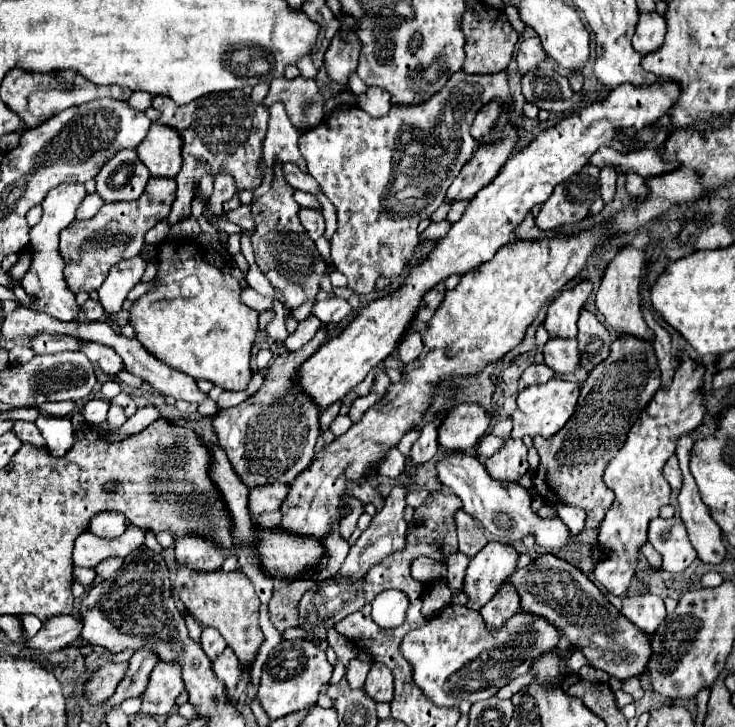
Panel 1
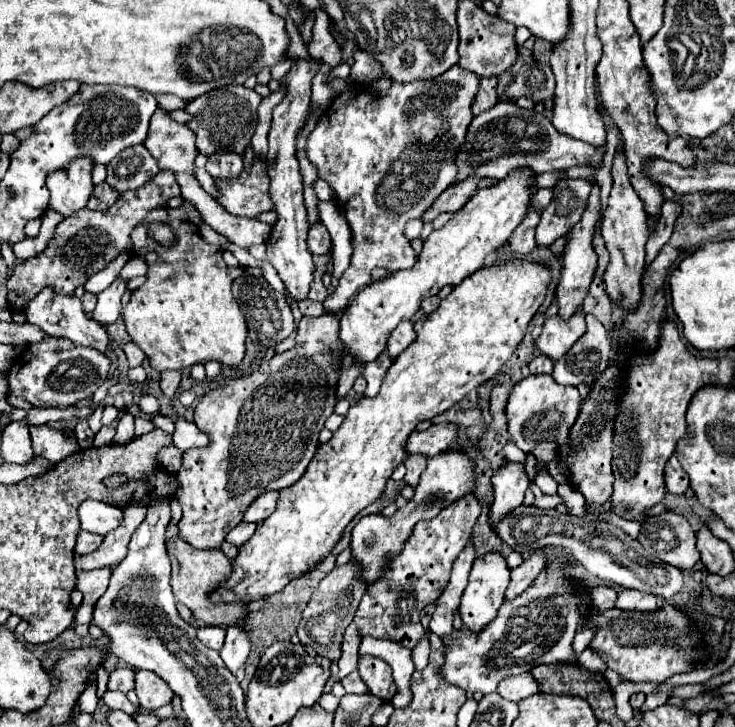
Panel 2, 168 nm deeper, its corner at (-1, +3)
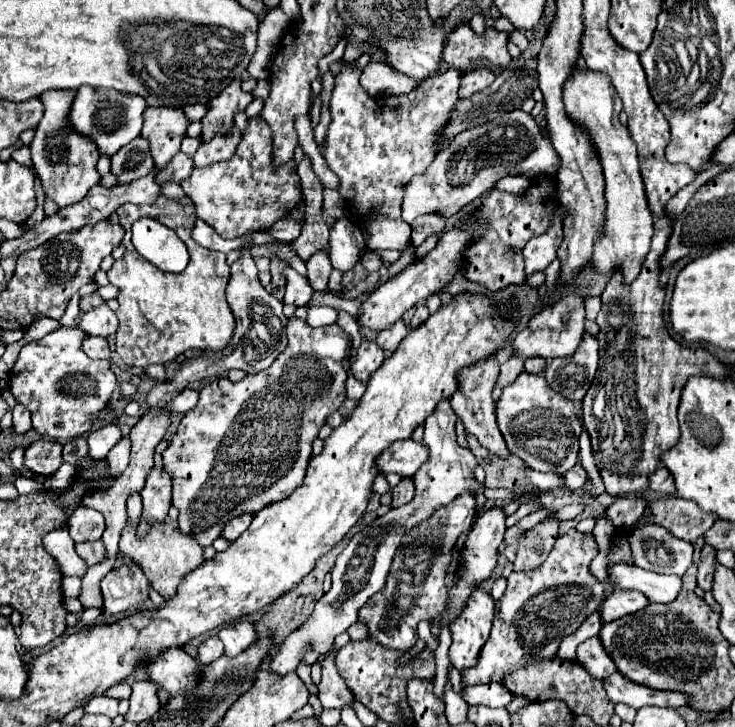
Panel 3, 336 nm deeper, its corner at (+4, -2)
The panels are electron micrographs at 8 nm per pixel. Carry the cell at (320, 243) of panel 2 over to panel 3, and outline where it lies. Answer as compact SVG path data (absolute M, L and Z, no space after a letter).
M325 251L315 253L315 255L307 261L307 279L309 279L309 285L311 285L315 291L325 291L331 271L333 271L333 267L331 267L329 255L327 255Z

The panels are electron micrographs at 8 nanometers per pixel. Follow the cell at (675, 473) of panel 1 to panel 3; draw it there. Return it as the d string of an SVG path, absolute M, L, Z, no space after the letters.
M659 465L657 471L651 473L649 487L657 493L663 493L663 495L675 495L675 481L665 465Z

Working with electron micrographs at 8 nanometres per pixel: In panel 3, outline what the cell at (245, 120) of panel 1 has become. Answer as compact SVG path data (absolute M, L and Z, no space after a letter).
M233 81L233 85L227 85L217 97L209 101L209 111L205 119L201 121L203 125L203 137L201 141L209 141L217 131L229 131L233 123L233 115L237 111L245 111L245 107L253 101L253 97L245 91L241 91L239 81Z

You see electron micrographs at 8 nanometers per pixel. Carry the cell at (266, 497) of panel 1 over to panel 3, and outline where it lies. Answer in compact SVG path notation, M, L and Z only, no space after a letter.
M241 515L241 517L235 517L233 521L229 521L229 525L225 525L225 529L221 531L221 537L227 539L227 541L235 541L251 523L253 515Z

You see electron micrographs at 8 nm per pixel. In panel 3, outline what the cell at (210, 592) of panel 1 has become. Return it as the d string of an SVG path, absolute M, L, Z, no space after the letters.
M129 521L125 525L125 531L121 531L121 541L119 541L119 549L131 557L137 565L141 565L141 569L145 569L151 587L163 595L165 599L173 597L177 591L177 585L181 583L181 579L197 569L205 559L203 559L203 549L197 545L197 541L193 541L193 537L185 537L185 533L181 533L177 527L173 527L171 523L161 523L161 525L151 525L149 533L145 535L145 539L141 539L137 535L137 525L139 521Z

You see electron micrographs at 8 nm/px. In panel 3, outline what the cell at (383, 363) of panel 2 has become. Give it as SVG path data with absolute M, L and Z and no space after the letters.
M363 341L353 355L351 371L357 379L367 381L369 375L377 371L383 361L385 361L385 353L381 353L381 347L375 341Z

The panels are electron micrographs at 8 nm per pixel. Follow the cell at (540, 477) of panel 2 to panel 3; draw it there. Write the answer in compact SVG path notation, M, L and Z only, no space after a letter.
M521 373L497 401L497 425L513 455L541 473L565 473L577 463L581 423L573 401L553 393L543 375Z

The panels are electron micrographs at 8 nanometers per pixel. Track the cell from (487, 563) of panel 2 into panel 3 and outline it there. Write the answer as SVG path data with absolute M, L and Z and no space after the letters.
M477 589L471 597L469 597L469 603L465 605L465 609L461 611L461 615L457 617L457 621L451 623L451 637L453 637L453 643L451 643L451 649L449 649L449 661L451 665L457 669L457 671L465 671L469 667L473 667L477 663L477 657L481 653L481 647L485 645L487 637L489 637L489 631L491 631L491 623L493 623L493 617L495 617L495 601L491 595L483 593L481 589Z

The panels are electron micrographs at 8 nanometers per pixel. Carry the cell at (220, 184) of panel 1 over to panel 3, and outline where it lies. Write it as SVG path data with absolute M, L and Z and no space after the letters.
M233 127L233 133L229 133L229 135L215 133L213 141L207 141L207 143L199 145L199 149L193 157L195 165L197 167L207 167L207 165L217 163L217 161L227 161L229 157L233 157L239 139L241 139L239 127Z

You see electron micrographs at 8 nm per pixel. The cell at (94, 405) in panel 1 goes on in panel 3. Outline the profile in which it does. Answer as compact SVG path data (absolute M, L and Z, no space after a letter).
M105 425L97 431L91 431L91 435L87 439L89 441L89 455L93 459L105 459L109 449L117 441L121 441L121 437L123 437L123 433L121 433L119 425Z

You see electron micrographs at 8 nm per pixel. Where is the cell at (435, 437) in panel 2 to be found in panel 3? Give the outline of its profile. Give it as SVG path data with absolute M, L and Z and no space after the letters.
M413 439L395 441L385 453L377 457L377 469L381 475L397 473L401 477L413 477L413 473L427 461L427 449Z

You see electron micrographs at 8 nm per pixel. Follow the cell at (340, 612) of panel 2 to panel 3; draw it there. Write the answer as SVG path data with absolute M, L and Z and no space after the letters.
M325 653L323 657L319 657L319 663L323 665L323 673L321 673L321 681L319 681L319 701L323 703L323 707L327 709L343 709L343 707L351 707L351 693L345 687L345 681L339 677L337 667L335 667L335 653Z

